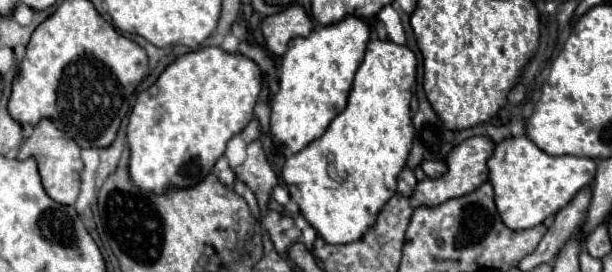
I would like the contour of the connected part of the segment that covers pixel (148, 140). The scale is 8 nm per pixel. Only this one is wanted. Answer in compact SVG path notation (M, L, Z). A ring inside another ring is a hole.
M201 47L179 55L165 67L159 79L143 93L131 111L127 141L131 149L129 173L137 187L153 193L165 193L171 187L191 187L205 179L215 161L223 155L227 141L241 133L253 119L253 107L261 95L261 69L241 53L227 53L221 47Z

